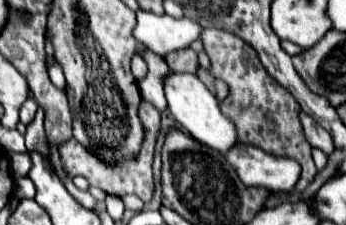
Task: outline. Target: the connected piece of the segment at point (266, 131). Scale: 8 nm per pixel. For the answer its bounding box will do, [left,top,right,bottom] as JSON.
[202,29,318,193]

